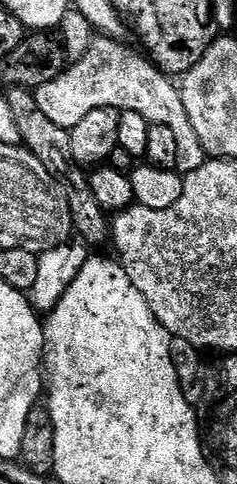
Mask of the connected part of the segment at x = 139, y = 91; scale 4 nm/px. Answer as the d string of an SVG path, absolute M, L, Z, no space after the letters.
M93 36L84 57L69 64L64 73L58 75L58 79L34 90L38 108L50 120L58 123L58 127L69 131L83 117L90 115L90 111L98 111L102 107L118 109L121 113L138 111L138 115L142 115L149 125L170 127L170 132L175 135L178 142L176 172L187 175L198 171L198 167L205 163L206 154L198 143L198 135L194 135L186 107L182 107L179 88L169 74L161 73L147 56L138 51L135 53L124 43L115 37Z

